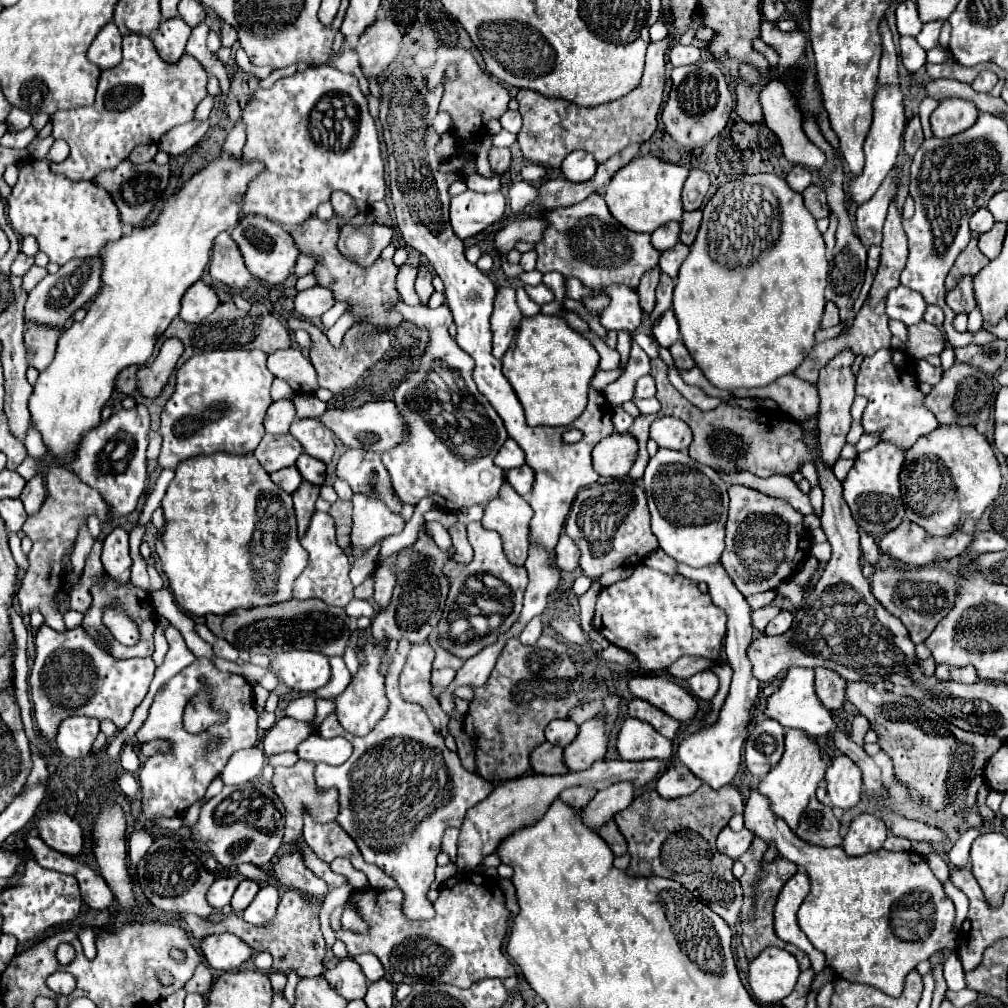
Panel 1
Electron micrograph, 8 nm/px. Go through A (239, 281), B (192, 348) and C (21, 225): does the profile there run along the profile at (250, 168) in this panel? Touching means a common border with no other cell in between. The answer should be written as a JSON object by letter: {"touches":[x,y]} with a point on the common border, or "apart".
{"A":{"touches":[213,245]},"B":{"touches":[168,326]},"C":{"touches":[108,242]}}

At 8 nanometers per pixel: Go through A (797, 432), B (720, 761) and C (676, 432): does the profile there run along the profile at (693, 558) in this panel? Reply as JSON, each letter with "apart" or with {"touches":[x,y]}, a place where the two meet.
{"A":{"touches":[703,463]},"B":{"touches":[698,567]},"C":{"touches":[673,449]}}

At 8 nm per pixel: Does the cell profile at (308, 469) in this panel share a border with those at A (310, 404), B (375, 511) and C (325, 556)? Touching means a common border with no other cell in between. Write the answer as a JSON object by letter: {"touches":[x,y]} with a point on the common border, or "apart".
{"A":"apart","B":"apart","C":"apart"}

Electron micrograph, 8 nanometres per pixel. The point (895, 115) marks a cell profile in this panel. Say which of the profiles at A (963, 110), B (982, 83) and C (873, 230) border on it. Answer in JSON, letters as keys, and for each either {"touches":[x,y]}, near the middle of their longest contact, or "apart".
{"A":"apart","B":"apart","C":{"touches":[879,186]}}

